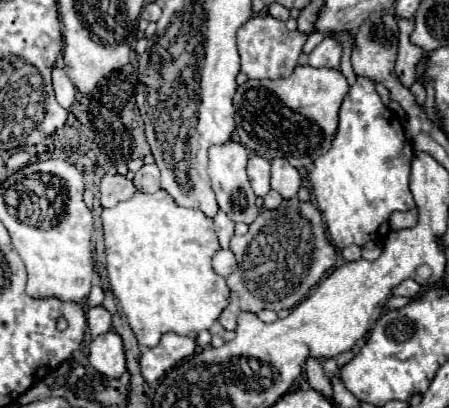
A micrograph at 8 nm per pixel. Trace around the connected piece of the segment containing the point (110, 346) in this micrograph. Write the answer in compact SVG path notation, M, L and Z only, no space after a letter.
M115 332L101 334L89 346L89 366L107 378L121 378L125 368L123 342Z

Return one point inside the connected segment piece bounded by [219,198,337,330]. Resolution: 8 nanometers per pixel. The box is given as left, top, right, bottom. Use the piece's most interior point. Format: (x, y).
(286, 251)

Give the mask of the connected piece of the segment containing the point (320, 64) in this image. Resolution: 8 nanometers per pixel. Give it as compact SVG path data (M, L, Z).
M325 36L325 40L309 54L309 64L315 68L337 68L341 52L343 48L339 40L335 40L333 36Z

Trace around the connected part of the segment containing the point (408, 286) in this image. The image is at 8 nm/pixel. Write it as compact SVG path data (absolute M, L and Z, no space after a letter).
M405 280L401 282L395 290L393 290L393 296L407 296L407 298L413 298L421 292L421 286L415 282L415 280Z

